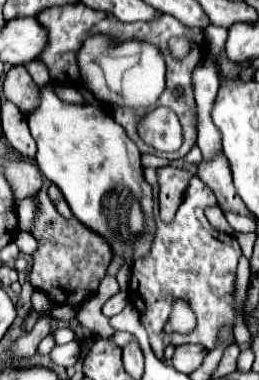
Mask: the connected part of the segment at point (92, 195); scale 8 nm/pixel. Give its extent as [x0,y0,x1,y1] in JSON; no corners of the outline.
[27,83,155,291]

